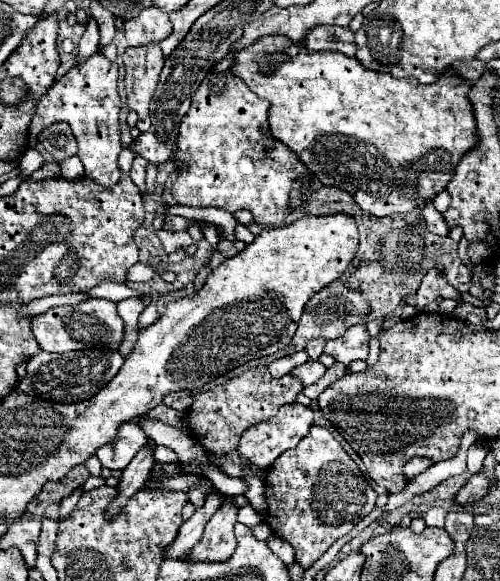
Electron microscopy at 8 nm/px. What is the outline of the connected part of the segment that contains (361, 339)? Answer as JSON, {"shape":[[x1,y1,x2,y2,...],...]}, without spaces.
{"shape":[[354,325,342,337,326,341,324,353,332,355,336,361,344,365,350,365,356,359,368,357,368,341,370,335,366,331,366,325]]}

